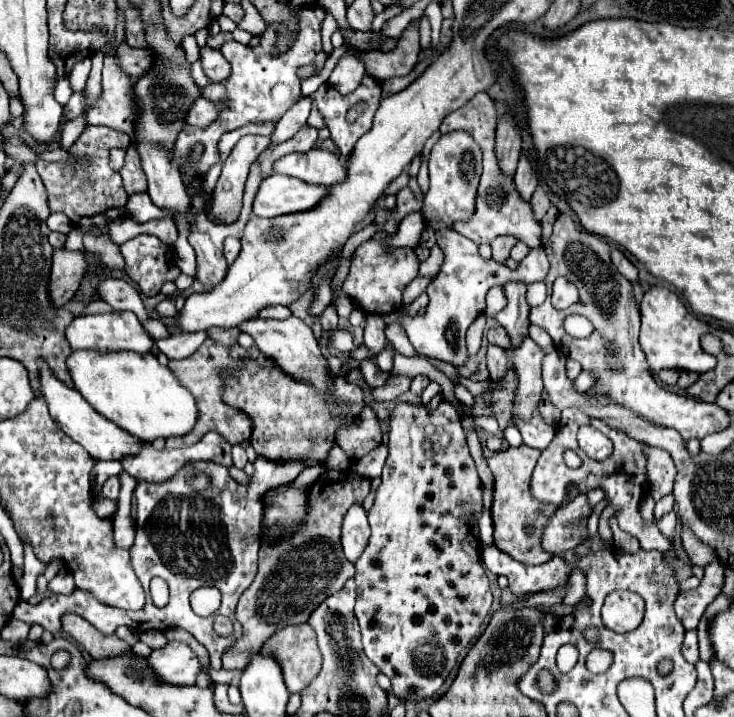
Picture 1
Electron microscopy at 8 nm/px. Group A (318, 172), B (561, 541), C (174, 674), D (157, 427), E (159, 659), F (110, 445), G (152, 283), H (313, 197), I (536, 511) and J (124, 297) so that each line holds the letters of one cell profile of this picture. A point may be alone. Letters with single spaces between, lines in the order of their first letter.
A
B
C E
D
F
G
H
I
J

